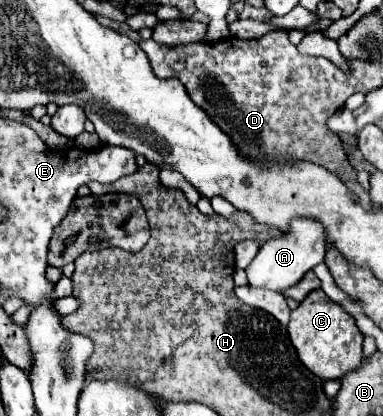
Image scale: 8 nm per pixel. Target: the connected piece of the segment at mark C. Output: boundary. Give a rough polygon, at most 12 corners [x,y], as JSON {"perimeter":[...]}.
{"perimeter":[[322,290],[292,310],[302,364],[338,380],[362,364],[362,332]]}

